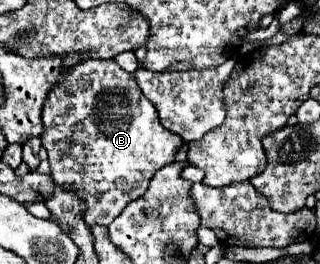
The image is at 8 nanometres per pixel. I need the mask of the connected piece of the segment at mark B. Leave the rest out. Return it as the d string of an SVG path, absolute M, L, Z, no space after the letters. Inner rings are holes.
M85 61L73 69L65 69L43 105L45 137L43 147L49 153L51 177L57 185L73 187L87 203L87 225L109 225L131 201L139 199L153 175L175 161L175 153L183 145L181 137L169 133L157 117L153 103L141 93L135 77L123 71L115 61Z

